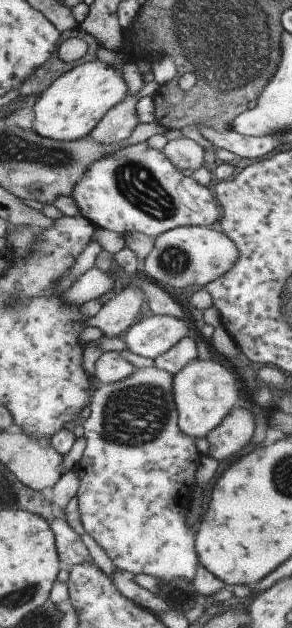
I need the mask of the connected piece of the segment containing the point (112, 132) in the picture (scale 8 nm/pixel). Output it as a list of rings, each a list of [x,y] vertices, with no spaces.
[[[147,82],[137,94],[129,94],[127,98],[108,112],[103,120],[92,130],[91,138],[105,145],[118,146],[127,140],[135,128],[139,126],[137,104],[143,96],[153,97],[159,88],[159,82]]]

